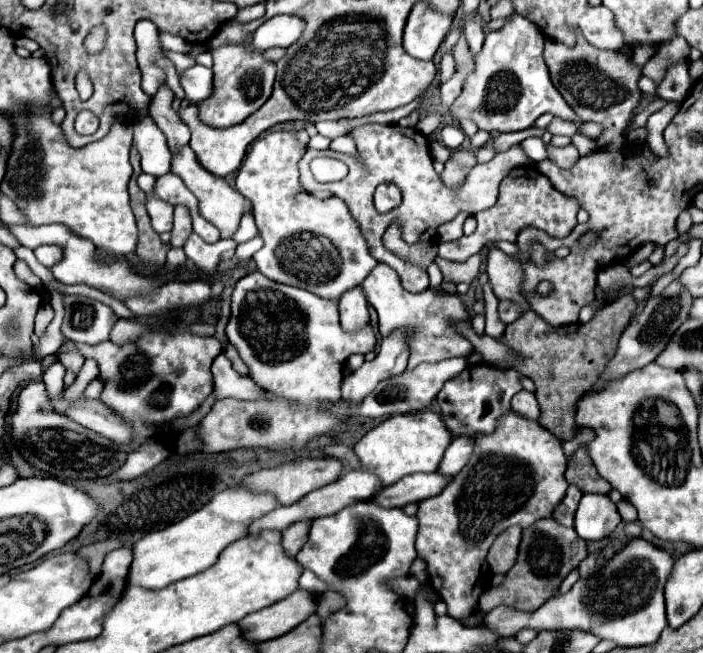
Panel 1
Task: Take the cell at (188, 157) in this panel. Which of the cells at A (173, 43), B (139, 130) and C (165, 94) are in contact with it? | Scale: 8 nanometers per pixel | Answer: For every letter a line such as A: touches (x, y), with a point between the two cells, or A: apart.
A: apart
B: touches (171, 162)
C: touches (180, 148)

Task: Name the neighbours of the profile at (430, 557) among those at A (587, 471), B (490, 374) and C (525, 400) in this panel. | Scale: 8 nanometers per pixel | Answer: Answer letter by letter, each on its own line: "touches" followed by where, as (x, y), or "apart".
A: touches (564, 474)
B: touches (496, 426)
C: touches (523, 416)

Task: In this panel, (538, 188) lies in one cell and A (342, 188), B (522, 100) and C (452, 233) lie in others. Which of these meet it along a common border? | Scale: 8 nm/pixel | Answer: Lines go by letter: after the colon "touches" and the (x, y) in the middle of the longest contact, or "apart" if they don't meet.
A: touches (499, 186)
B: apart
C: touches (451, 240)

